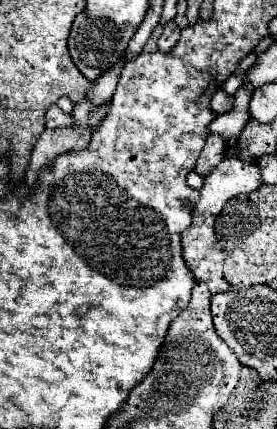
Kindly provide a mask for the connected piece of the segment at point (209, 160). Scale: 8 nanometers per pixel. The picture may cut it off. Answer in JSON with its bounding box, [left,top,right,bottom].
[195,135,225,175]

